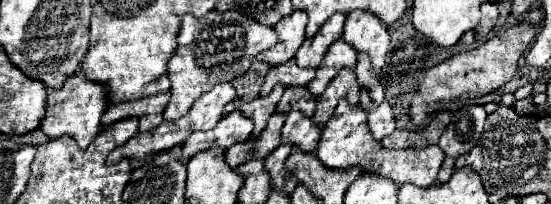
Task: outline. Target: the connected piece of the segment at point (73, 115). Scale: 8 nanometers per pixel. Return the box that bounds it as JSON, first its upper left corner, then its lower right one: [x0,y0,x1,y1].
[40,74,108,148]

